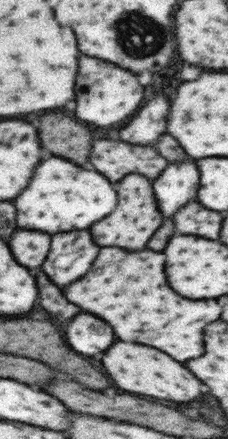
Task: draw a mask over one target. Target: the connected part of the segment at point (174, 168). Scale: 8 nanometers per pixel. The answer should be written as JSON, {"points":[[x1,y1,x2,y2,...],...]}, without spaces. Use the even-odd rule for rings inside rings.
{"points":[[193,162,171,164,159,180,155,180,155,200,159,200,159,212,163,218,171,218,181,206,195,198,199,172]]}

